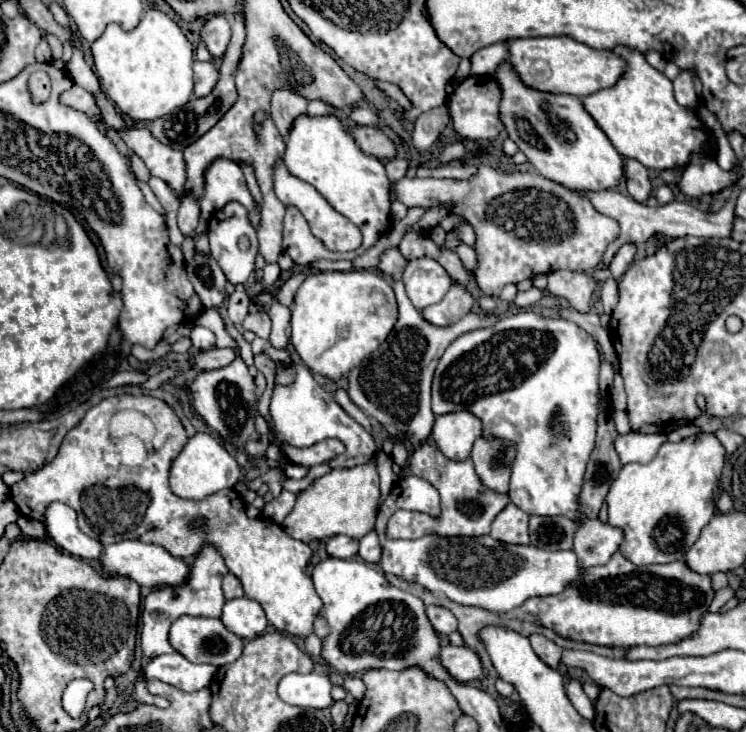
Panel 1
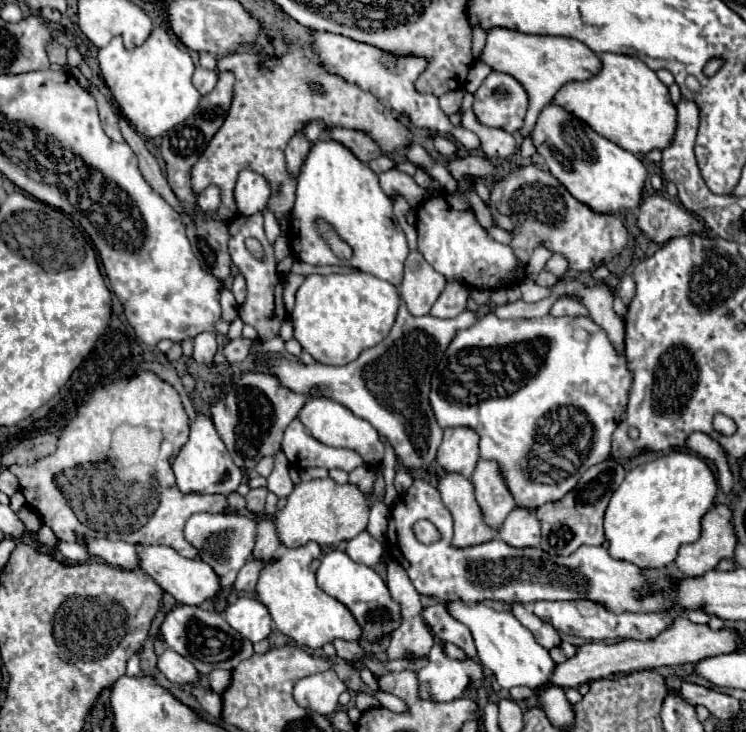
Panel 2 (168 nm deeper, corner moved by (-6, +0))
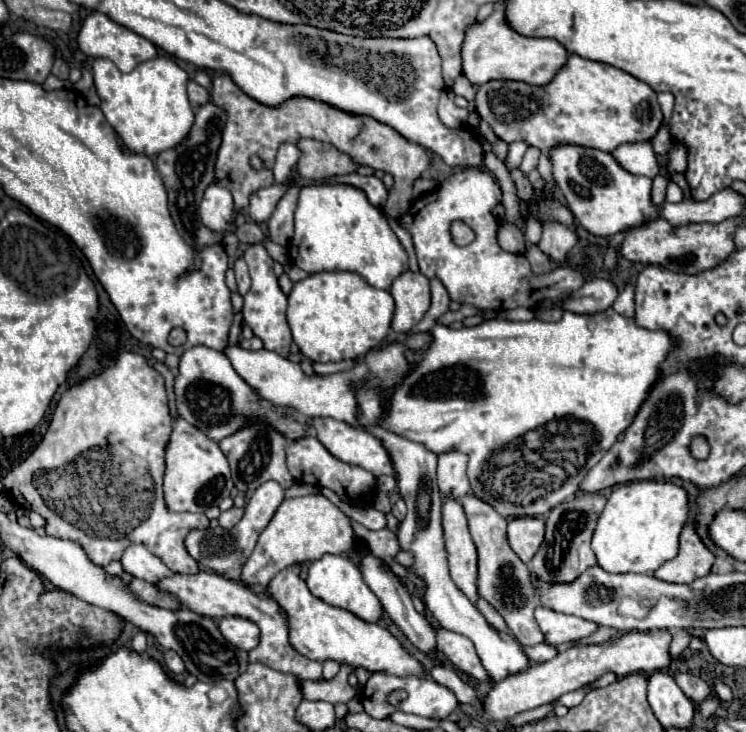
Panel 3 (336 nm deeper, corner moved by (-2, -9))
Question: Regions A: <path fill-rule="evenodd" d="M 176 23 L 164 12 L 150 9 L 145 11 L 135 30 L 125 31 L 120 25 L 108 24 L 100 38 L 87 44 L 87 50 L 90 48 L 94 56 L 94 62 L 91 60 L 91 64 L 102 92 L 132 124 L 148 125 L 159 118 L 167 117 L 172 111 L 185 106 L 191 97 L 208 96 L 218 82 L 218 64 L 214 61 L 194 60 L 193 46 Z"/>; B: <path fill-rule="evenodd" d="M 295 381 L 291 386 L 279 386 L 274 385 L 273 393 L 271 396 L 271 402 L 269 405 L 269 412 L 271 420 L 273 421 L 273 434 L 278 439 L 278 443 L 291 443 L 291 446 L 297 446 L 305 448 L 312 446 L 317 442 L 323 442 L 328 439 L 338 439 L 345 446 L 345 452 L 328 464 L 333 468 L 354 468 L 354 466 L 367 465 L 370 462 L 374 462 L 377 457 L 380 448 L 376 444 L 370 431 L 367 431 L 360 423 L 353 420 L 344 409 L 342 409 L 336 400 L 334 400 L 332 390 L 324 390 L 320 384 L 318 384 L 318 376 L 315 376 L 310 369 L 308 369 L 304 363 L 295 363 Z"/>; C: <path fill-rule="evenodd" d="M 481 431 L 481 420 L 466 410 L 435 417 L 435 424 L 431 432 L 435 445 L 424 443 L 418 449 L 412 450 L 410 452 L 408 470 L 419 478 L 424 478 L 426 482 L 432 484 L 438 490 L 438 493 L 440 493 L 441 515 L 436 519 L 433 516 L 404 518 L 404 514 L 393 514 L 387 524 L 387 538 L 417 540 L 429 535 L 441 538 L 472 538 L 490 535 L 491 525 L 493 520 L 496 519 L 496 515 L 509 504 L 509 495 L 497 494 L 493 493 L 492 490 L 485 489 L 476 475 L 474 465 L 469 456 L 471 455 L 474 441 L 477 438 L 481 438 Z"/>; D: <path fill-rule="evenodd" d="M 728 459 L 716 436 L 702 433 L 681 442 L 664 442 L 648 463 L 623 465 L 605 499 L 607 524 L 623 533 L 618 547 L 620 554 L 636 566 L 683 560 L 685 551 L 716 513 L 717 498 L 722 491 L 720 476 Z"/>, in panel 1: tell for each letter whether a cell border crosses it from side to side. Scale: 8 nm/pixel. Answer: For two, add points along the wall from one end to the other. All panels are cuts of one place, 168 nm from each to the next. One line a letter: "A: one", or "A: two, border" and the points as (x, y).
A: two, border (194, 60), (191, 65), (193, 96)
B: one
C: two, border (435, 444), (436, 448), (449, 459), (463, 460), (469, 457)
D: one

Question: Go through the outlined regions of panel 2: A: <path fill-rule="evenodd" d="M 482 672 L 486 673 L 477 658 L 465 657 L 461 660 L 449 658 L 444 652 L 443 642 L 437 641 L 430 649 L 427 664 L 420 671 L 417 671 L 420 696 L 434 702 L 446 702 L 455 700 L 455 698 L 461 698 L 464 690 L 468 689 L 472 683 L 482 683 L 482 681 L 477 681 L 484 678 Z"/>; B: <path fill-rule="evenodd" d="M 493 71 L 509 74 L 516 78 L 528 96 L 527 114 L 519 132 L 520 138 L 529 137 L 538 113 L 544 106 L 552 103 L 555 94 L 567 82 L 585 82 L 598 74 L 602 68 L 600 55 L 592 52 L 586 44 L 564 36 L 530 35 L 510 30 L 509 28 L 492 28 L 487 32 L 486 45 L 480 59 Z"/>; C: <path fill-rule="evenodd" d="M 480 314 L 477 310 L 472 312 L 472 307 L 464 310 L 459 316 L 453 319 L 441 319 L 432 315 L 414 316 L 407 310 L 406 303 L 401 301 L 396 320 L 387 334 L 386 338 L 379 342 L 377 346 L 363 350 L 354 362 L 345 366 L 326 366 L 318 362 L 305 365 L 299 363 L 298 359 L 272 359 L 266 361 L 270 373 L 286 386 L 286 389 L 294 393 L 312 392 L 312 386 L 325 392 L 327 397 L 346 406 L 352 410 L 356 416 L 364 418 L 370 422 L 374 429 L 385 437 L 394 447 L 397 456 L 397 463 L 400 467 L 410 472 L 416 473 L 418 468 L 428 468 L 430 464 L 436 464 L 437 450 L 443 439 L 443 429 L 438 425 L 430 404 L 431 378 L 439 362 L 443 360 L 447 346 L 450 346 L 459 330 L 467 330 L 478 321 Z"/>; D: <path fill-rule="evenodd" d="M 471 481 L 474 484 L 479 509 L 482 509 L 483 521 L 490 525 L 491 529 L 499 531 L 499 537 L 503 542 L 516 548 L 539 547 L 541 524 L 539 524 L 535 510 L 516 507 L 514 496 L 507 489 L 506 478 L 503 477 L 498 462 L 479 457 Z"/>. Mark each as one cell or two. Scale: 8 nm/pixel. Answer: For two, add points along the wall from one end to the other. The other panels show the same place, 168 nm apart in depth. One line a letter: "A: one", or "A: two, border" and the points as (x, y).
A: one
B: one
C: one
D: two, border (516, 507), (504, 519), (498, 530)

